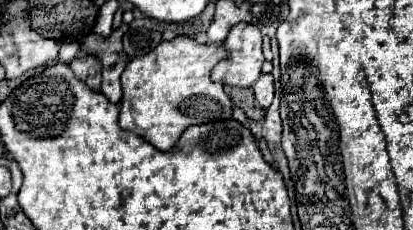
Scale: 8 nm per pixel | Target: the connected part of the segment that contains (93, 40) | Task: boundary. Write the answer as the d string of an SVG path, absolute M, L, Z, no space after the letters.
M113 29L113 33L109 37L91 33L83 43L81 49L93 57L97 57L103 65L103 81L101 81L101 93L111 101L117 103L121 99L121 83L119 77L129 61L129 57L125 55L123 45L121 45L121 37L127 31L121 29Z

